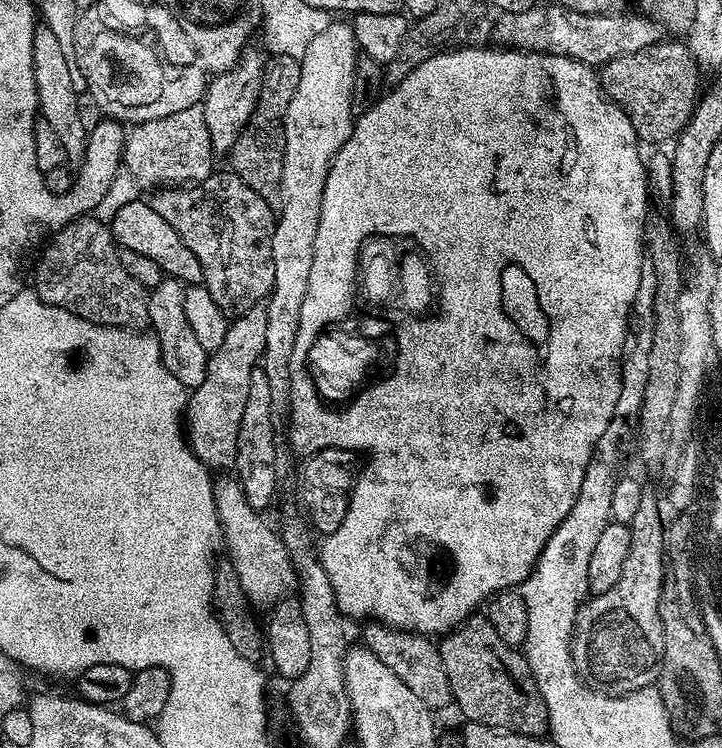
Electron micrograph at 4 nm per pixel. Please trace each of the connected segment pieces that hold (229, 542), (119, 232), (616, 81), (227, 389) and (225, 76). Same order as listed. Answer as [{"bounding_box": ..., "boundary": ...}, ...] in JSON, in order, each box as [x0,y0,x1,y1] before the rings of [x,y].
[{"bounding_box":[213,477,298,610],"boundary":[[[235,477],[219,478],[213,483],[215,490],[215,508],[218,510],[220,520],[220,529],[222,535],[222,544],[226,549],[227,559],[232,562],[232,569],[238,574],[238,582],[242,586],[242,590],[246,594],[249,605],[253,609],[270,610],[282,598],[280,588],[288,588],[284,590],[292,590],[297,587],[298,577],[290,554],[284,545],[283,535],[276,533],[259,517],[259,511],[252,508],[245,500],[244,491],[241,489],[239,481]]]},{"bounding_box":[110,198,204,286],"boundary":[[[137,198],[126,202],[126,206],[114,214],[110,227],[112,237],[120,248],[134,250],[134,254],[142,254],[158,262],[165,277],[179,280],[185,286],[204,283],[204,271],[198,258],[194,258],[194,250],[190,250],[190,246],[178,238],[178,230],[174,230],[174,226],[170,226],[170,222],[166,222],[166,218],[162,218],[162,214],[158,214],[158,210],[154,210],[147,199]]]},{"bounding_box":[598,43,702,145],"boundary":[[[668,43],[672,44],[652,44],[646,50],[614,58],[603,64],[598,72],[605,96],[630,118],[637,141],[645,145],[660,144],[679,136],[702,95],[702,69],[689,52],[687,43]]]},{"bounding_box":[186,304,266,470],"boundary":[[[256,304],[235,317],[222,338],[222,346],[208,358],[206,378],[188,398],[186,439],[192,453],[209,470],[235,469],[238,454],[238,426],[242,426],[242,410],[246,410],[246,394],[250,394],[250,374],[261,363],[266,346],[266,314],[264,304]]]},{"bounding_box":[202,51,266,153],"boundary":[[[245,51],[234,68],[217,72],[207,81],[202,107],[206,114],[206,126],[210,130],[213,153],[231,153],[238,134],[250,123],[256,103],[260,100],[260,81],[264,78],[266,60],[252,51]]]}]

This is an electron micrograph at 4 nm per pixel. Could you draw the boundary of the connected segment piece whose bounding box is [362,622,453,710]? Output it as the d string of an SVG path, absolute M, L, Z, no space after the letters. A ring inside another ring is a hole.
M379 622L365 623L363 628L363 647L370 649L378 662L384 663L399 680L406 682L410 691L417 698L422 698L427 708L439 710L453 703L450 682L442 666L439 647L429 637L421 636L419 632L403 632L400 628L391 628L389 624Z

